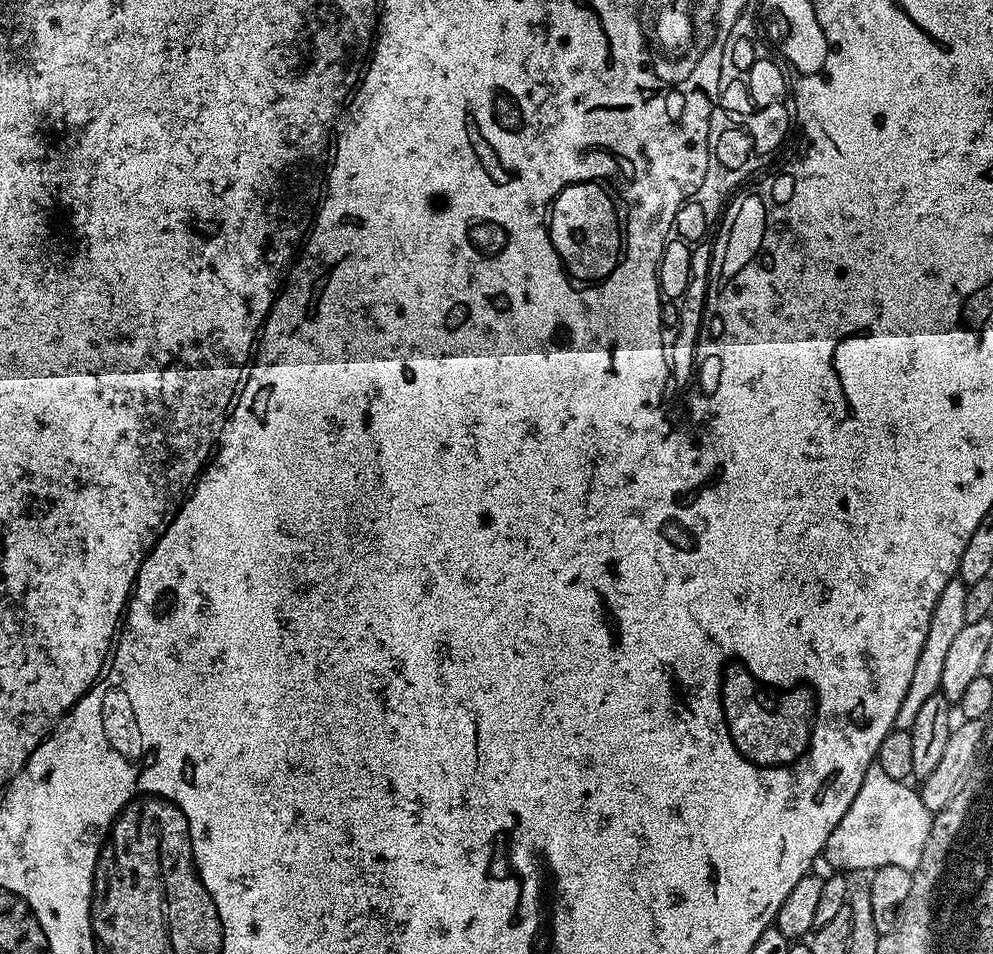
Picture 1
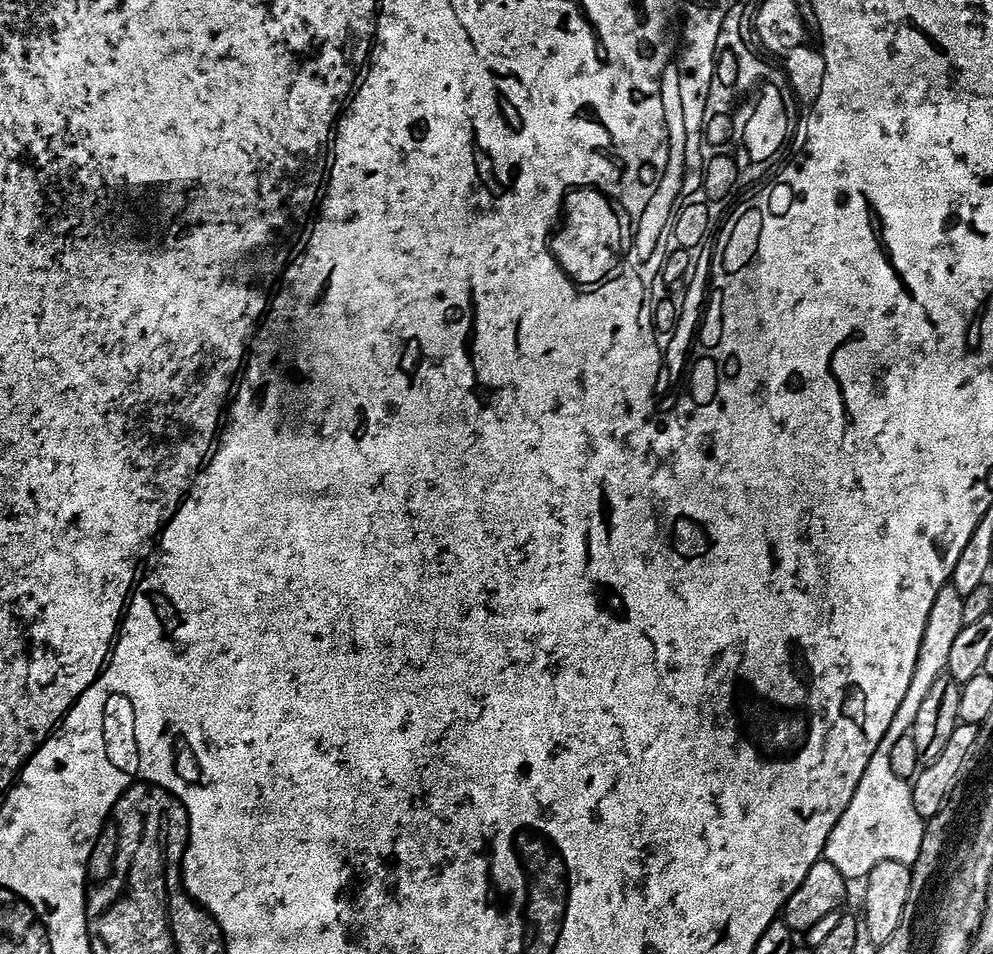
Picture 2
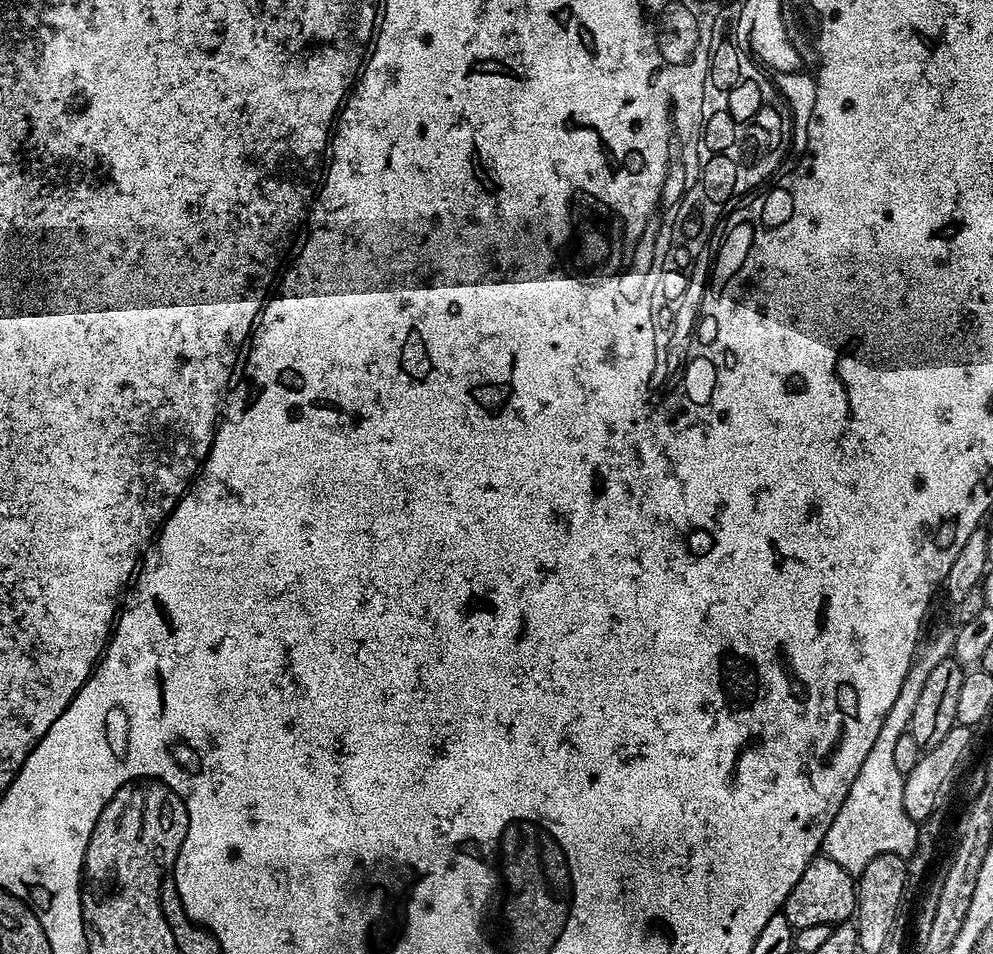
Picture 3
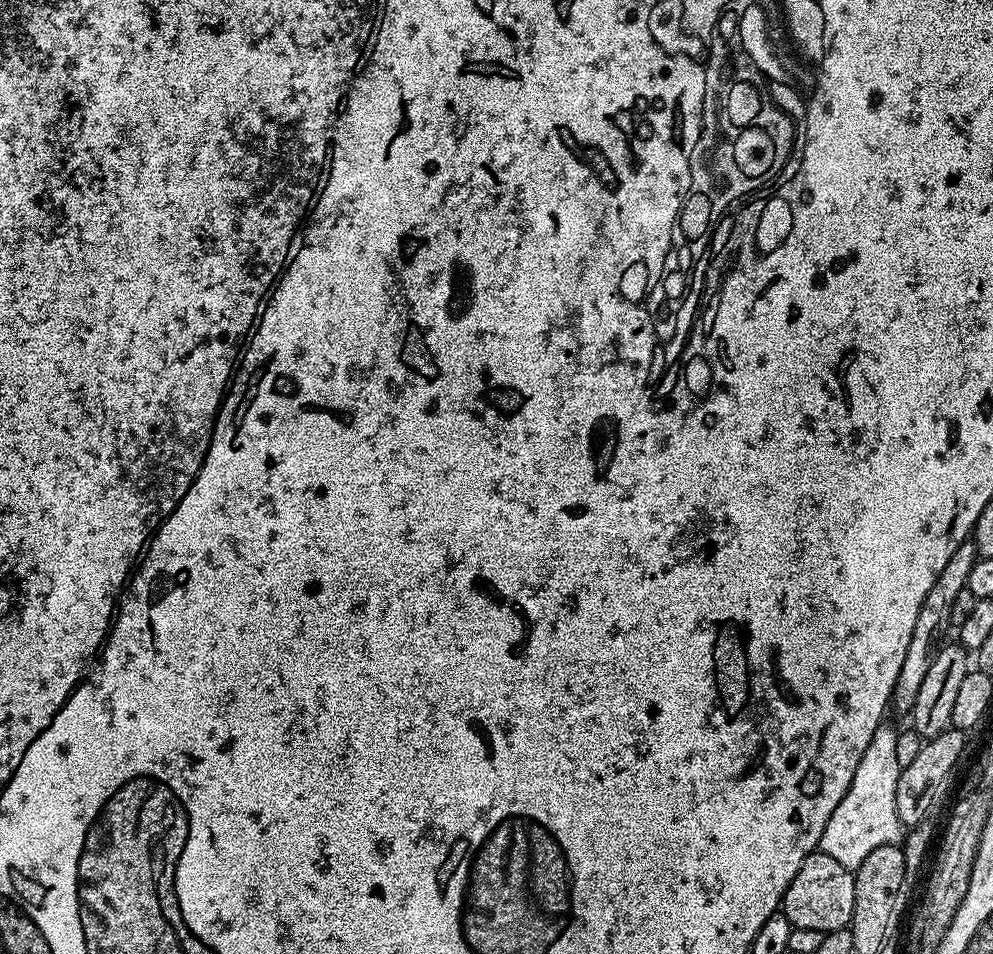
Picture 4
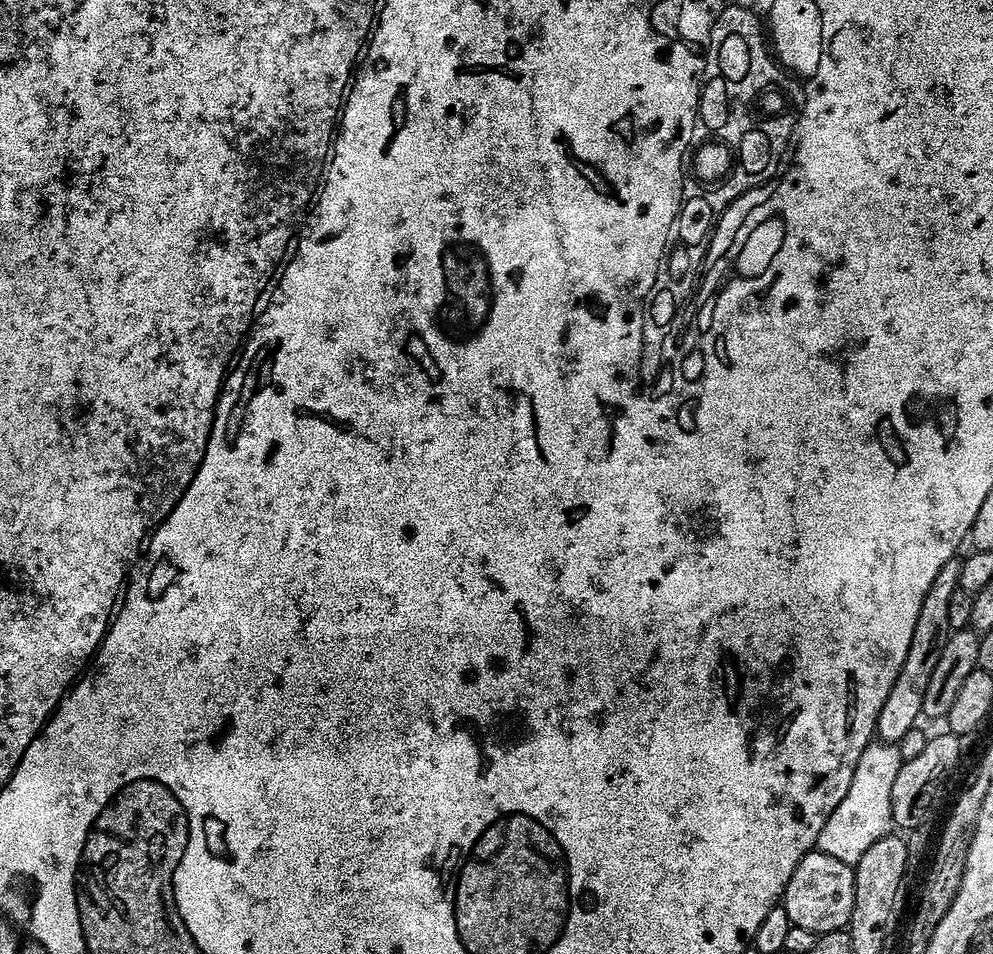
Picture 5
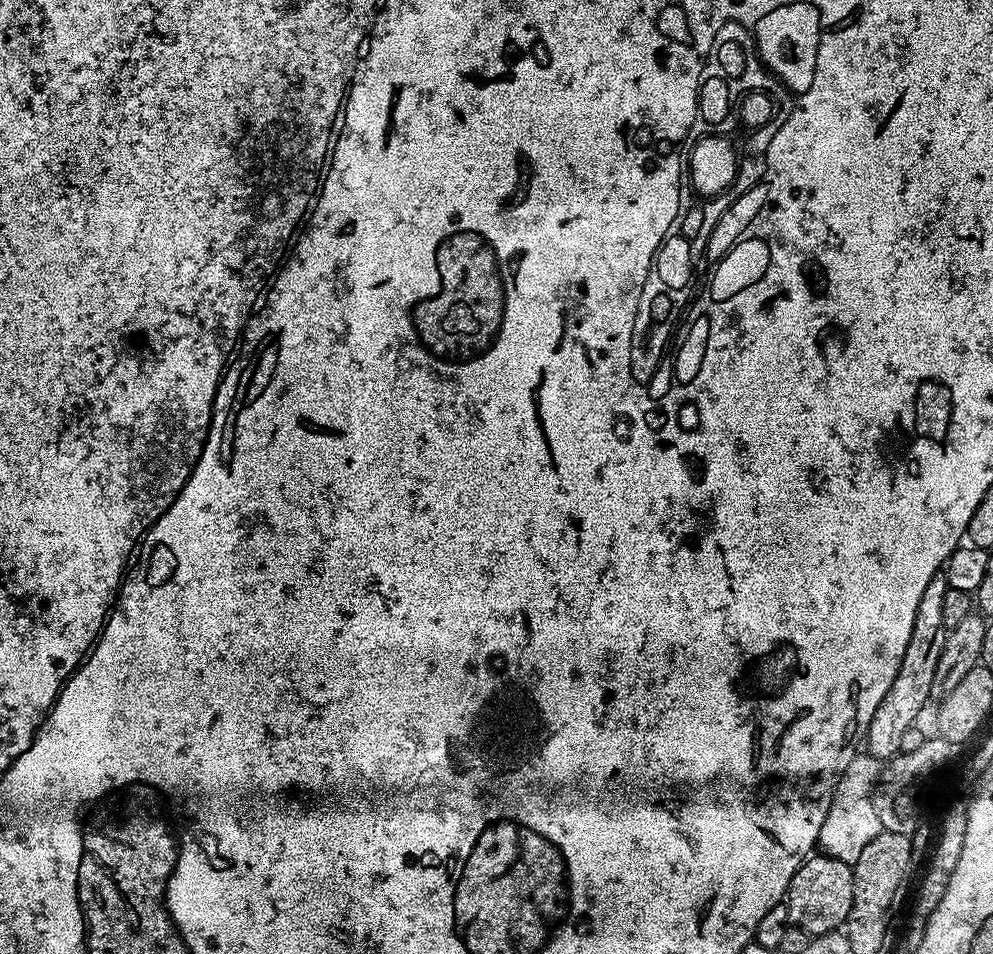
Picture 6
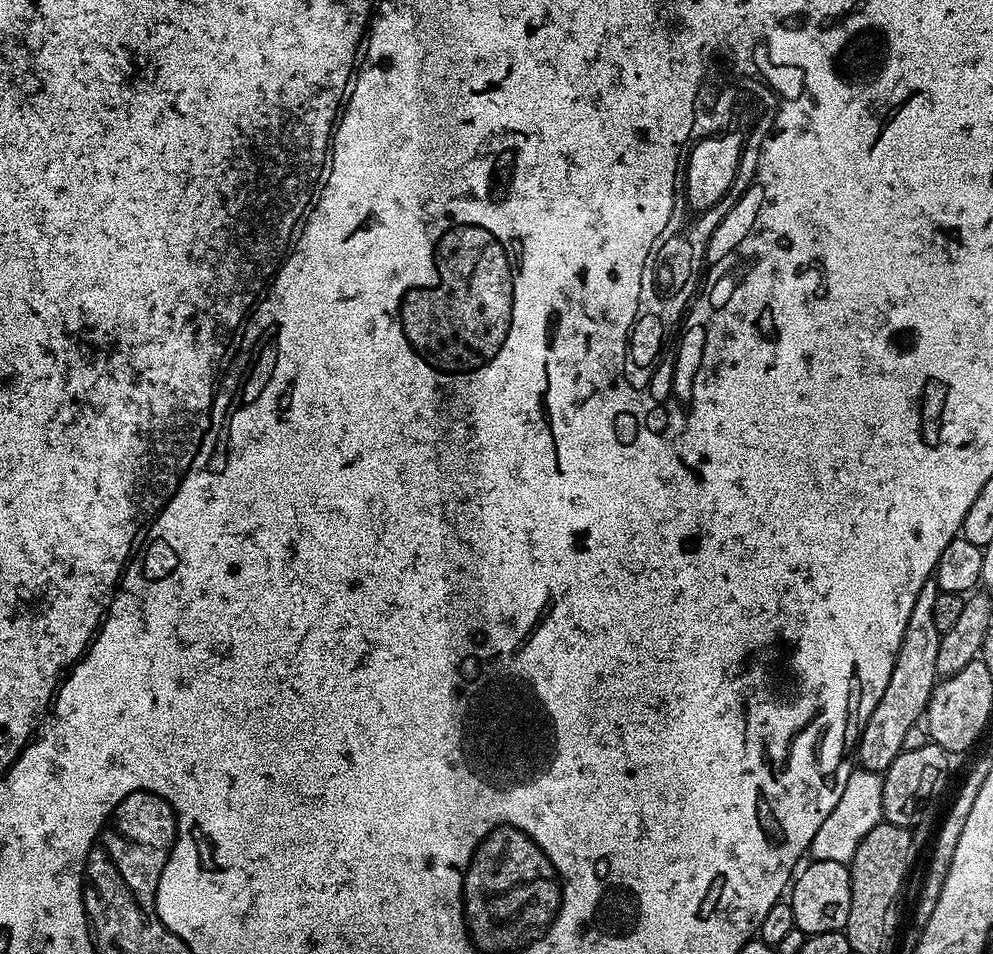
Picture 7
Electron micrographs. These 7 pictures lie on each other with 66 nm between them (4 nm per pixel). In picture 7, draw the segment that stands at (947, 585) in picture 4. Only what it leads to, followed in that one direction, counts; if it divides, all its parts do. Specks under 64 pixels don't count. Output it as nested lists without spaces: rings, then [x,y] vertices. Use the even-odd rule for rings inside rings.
[[[935,579],[927,580],[922,586],[914,602],[914,610],[910,610],[910,622],[906,626],[902,646],[896,655],[890,682],[886,682],[886,690],[882,690],[882,698],[878,698],[878,706],[874,706],[866,726],[860,731],[860,743],[854,749],[854,756],[859,767],[871,772],[882,774],[888,769],[890,762],[894,762],[894,758],[898,758],[898,754],[904,751],[902,742],[910,726],[920,724],[922,717],[928,711],[928,703],[938,683],[936,667],[942,635],[938,626],[934,626],[934,598],[937,591]]]

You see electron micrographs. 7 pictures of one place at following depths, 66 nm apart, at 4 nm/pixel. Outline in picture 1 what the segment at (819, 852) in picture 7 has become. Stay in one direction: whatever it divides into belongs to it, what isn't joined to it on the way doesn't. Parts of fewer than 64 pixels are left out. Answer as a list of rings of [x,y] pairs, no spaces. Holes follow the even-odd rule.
[[[958,578],[946,582],[946,590],[938,594],[938,602],[934,606],[934,614],[930,614],[930,630],[926,630],[926,642],[922,642],[922,654],[918,654],[918,662],[914,666],[914,674],[910,678],[910,690],[906,690],[906,698],[902,698],[902,706],[898,706],[898,718],[896,719],[897,728],[911,729],[914,718],[918,718],[918,710],[926,702],[926,698],[937,695],[940,692],[940,683],[942,682],[942,669],[946,663],[946,654],[950,646],[954,643],[954,638],[966,624],[966,590],[967,584],[963,584]],[[871,764],[862,778],[862,786],[858,786],[858,794],[854,794],[854,802],[850,802],[850,810],[842,814],[842,822],[834,826],[834,834],[826,842],[823,855],[836,868],[849,868],[852,872],[871,873],[882,866],[902,866],[914,869],[922,858],[922,850],[926,850],[926,842],[930,838],[930,826],[933,812],[926,810],[919,791],[911,788],[911,783],[895,780],[882,770],[882,766]]]

